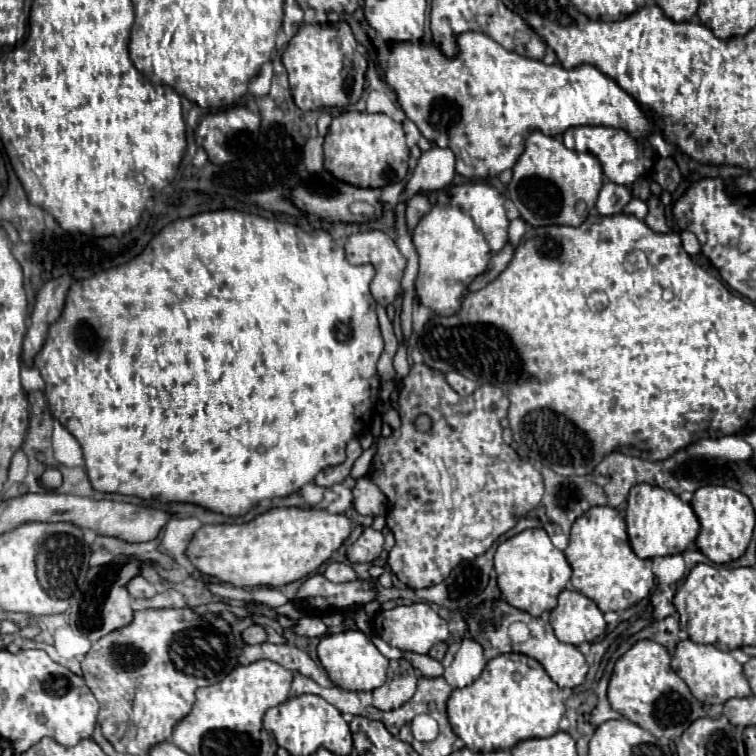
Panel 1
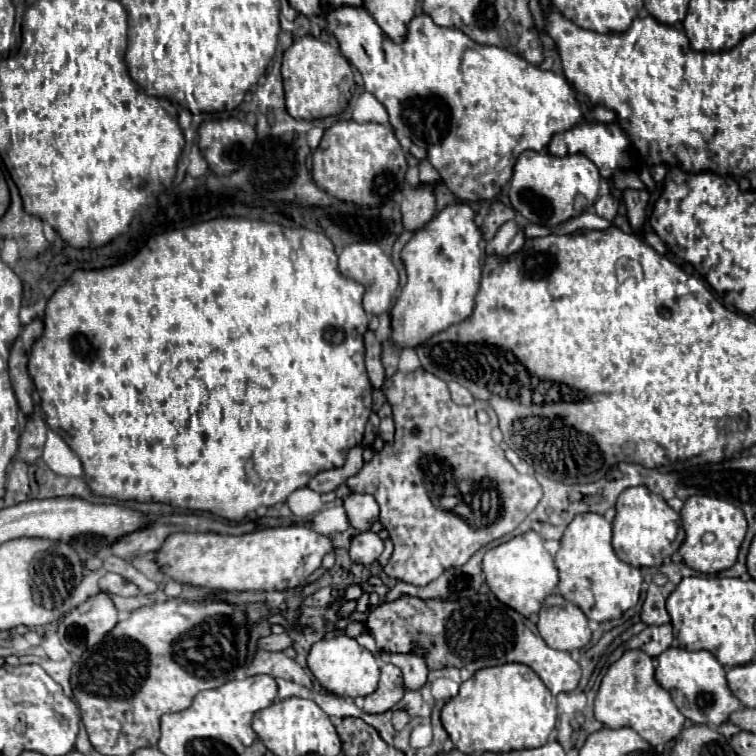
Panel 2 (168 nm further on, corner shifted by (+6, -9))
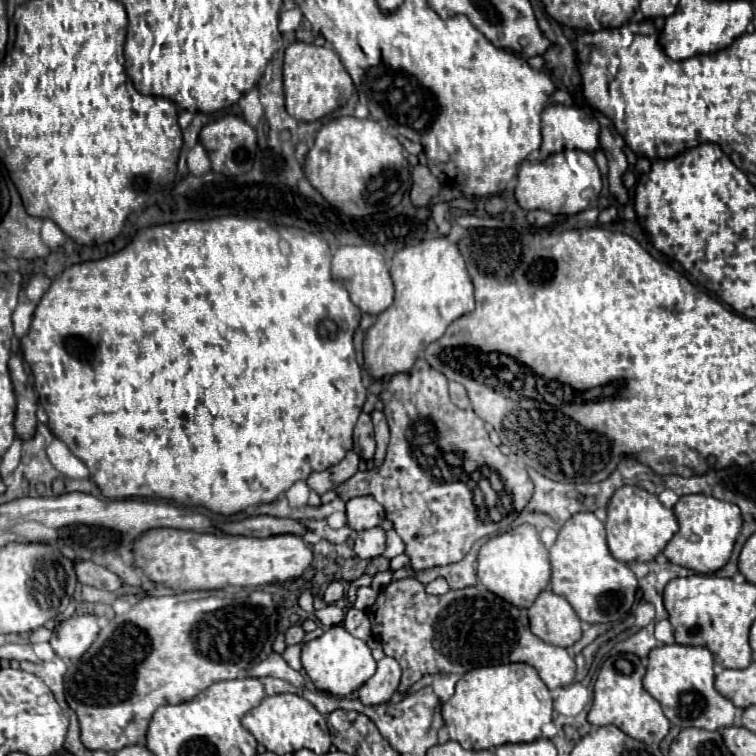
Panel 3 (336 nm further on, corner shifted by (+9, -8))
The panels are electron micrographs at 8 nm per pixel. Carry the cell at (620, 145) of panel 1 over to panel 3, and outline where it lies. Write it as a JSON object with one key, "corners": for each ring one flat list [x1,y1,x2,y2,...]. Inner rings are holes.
{"corners":[[548,104,542,112,539,161,546,160,553,153,569,150,567,148,594,152,600,146,598,132,598,122,580,106]]}

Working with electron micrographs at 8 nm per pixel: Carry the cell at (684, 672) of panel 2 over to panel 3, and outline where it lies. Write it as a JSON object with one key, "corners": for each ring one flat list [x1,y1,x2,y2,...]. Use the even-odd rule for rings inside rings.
{"corners":[[664,644,650,650,644,676,644,690,660,702,664,716,670,720,672,726,720,730,734,724,734,704,714,688,714,660,708,648]]}

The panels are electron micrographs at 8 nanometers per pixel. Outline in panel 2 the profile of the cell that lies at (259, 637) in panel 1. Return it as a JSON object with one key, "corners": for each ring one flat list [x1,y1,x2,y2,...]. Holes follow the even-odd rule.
{"corners":[[283,633,283,635,267,635,267,637,263,637,263,639,259,639,257,641,257,647,259,649,265,649,265,651,283,651,285,647,289,647,293,641,289,639,289,635,287,633]]}

